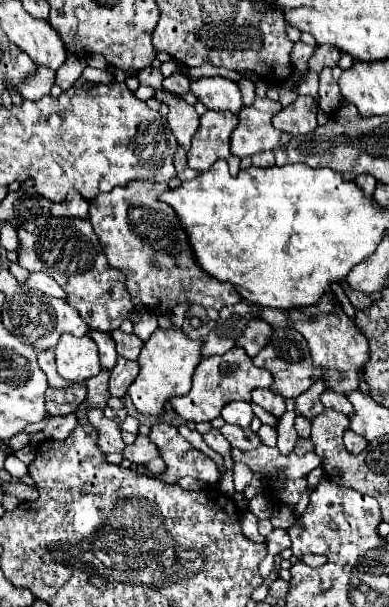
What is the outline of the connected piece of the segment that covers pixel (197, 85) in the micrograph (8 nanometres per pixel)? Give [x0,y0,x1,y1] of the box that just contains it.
[190,78,244,114]

